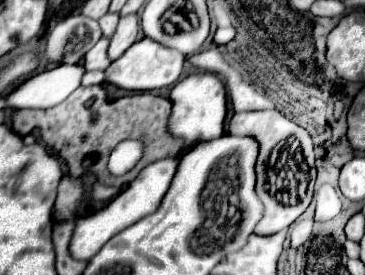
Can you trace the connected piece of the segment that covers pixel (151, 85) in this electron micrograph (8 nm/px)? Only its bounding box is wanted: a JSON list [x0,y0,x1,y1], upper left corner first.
[105,39,185,91]

